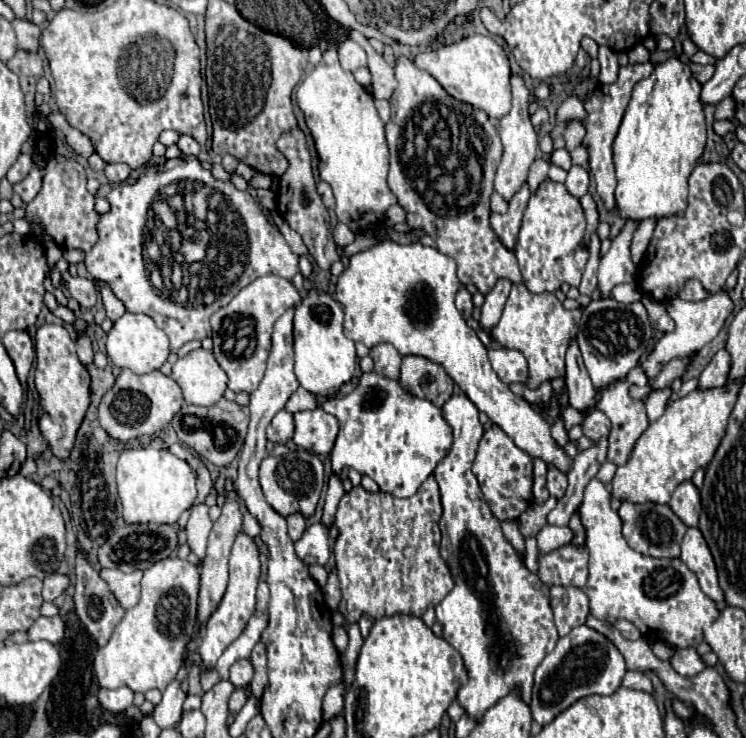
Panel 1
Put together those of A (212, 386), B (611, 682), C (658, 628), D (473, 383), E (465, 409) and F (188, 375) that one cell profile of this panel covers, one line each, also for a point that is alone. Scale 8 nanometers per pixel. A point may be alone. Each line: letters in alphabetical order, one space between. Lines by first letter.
A F
B
C
D
E

